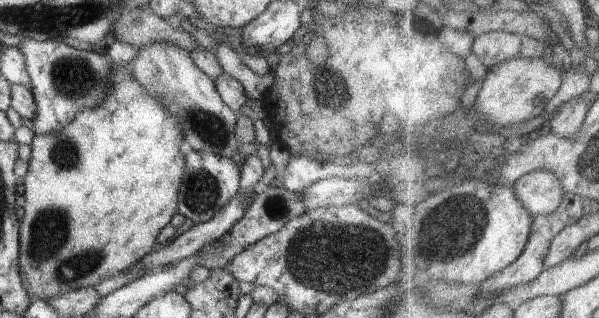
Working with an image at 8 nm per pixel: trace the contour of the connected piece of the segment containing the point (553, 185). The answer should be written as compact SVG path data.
M549 169L523 175L515 184L517 194L534 218L555 212L564 203L566 190L561 177Z

